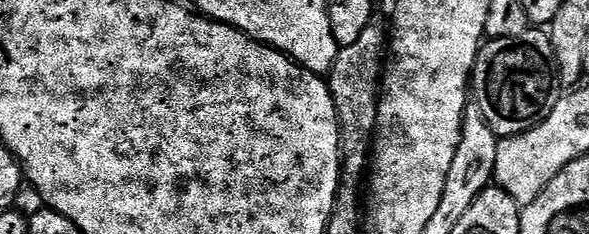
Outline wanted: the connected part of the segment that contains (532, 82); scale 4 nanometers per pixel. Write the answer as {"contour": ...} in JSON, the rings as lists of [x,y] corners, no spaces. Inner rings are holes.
{"contour":[[[530,29],[522,37],[485,42],[476,56],[470,87],[497,136],[520,135],[534,129],[550,117],[562,94],[551,34],[544,29]]]}

